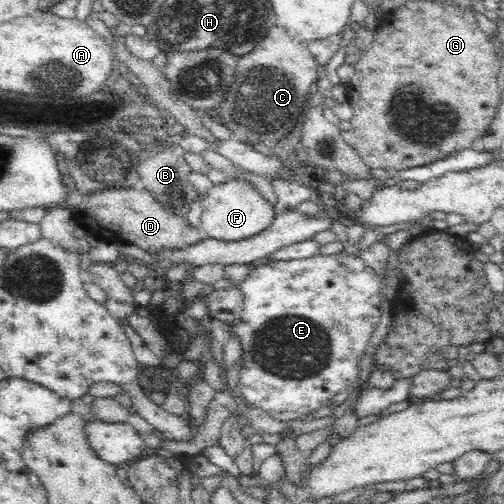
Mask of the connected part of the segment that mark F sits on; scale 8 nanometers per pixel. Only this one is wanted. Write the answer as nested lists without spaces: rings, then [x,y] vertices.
[[[236,179],[212,185],[202,194],[203,213],[199,224],[210,238],[222,242],[238,242],[258,235],[275,219],[274,204],[260,194],[252,183]]]

